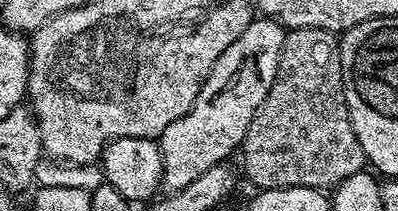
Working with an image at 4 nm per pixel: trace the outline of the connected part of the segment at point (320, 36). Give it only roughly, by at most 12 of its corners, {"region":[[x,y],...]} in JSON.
{"region":[[287,30],[243,137],[256,191],[364,169],[339,38]]}

